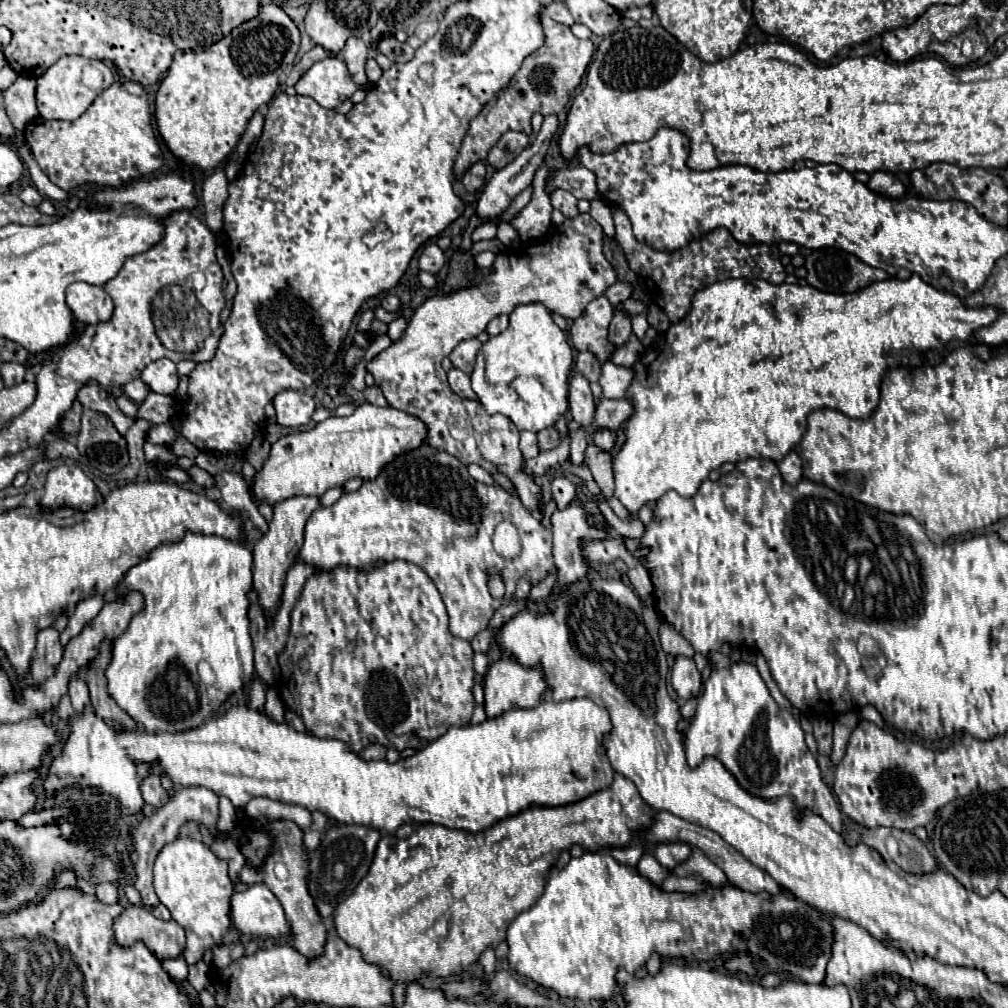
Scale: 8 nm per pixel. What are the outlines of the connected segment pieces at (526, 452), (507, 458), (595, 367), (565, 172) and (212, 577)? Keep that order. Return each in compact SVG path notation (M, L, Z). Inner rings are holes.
M522 431L522 455L524 459L538 455L538 445L536 445L536 435L530 431Z
M580 213L574 219L556 225L546 241L510 249L496 257L498 269L494 269L482 285L424 301L412 313L402 337L368 361L366 371L372 373L390 407L416 415L426 425L424 443L450 453L464 465L476 463L488 473L498 471L506 475L516 485L522 503L536 519L542 519L542 511L536 503L540 487L532 477L522 473L524 459L518 449L516 425L504 415L488 415L480 401L466 401L454 395L448 387L442 359L466 337L472 339L480 335L496 315L512 313L516 305L544 303L548 311L558 313L564 319L580 317L586 305L604 295L616 281L616 271L602 253L602 227L588 213Z
M580 351L578 357L576 357L576 369L592 383L592 381L598 381L600 377L600 361L596 359L594 353L590 351Z
M568 165L564 169L554 171L552 179L546 183L546 193L550 195L558 187L570 191L576 199L588 199L588 201L598 199L594 173L580 165Z
M188 531L176 543L164 543L156 547L146 559L130 567L124 579L118 583L120 593L114 601L122 601L128 591L140 593L144 597L144 609L136 613L128 629L118 635L112 643L112 661L106 669L108 693L136 723L144 725L146 731L188 731L204 723L214 711L234 693L236 687L242 689L244 679L255 674L254 650L250 636L248 599L246 593L252 587L252 553L240 541L228 541L218 535L202 535ZM216 633L228 633L228 639L216 637ZM208 661L216 675L216 683L202 685L196 665Z

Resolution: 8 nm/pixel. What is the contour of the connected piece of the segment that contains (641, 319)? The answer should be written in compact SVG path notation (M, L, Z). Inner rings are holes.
M626 312L624 314L630 318L632 325L632 332L639 337L640 340L643 339L645 332L649 328L649 323L647 322L646 316L640 314L634 317L630 317Z

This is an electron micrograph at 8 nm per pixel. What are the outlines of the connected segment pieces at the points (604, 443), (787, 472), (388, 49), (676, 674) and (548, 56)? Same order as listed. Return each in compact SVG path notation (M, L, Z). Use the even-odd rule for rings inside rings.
M598 431L598 433L594 433L594 435L592 435L592 439L594 439L594 443L596 443L598 447L602 447L602 449L610 451L610 449L612 449L612 445L614 445L616 433L610 433L610 431Z
M790 451L790 453L778 463L778 467L780 467L780 473L784 475L784 481L786 481L786 483L796 485L796 483L802 479L802 461L800 461L800 457L798 457L796 451Z
M384 37L378 43L378 51L386 55L392 63L408 63L414 57L414 49L408 43L400 43L394 37Z
M678 655L672 667L672 687L680 699L694 699L700 693L700 673L692 659Z
M540 13L538 19L540 19L544 35L546 35L544 45L524 59L524 65L518 69L518 73L512 77L512 81L504 89L500 89L496 93L496 97L492 101L488 101L482 107L482 111L470 121L468 133L462 141L458 159L454 163L454 177L456 179L462 177L464 171L470 165L474 165L476 161L484 161L488 157L488 151L498 143L502 133L506 133L510 129L532 133L530 119L536 111L542 115L560 113L568 105L570 95L580 85L580 81L588 69L588 63L592 59L594 43L590 39L582 41L582 39L574 37L570 27L552 21L544 13ZM536 71L544 71L546 75L536 75Z

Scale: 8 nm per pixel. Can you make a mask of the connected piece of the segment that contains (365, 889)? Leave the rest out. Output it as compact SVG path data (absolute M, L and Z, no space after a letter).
M614 775L614 783L604 789L598 791L590 797L586 797L584 801L576 803L576 805L568 805L568 807L530 807L528 811L522 811L520 815L512 815L508 819L502 819L500 823L474 833L466 833L466 831L456 831L456 829L446 829L440 825L420 825L418 831L412 833L412 837L408 839L398 839L394 835L382 835L378 847L376 847L376 855L374 855L374 863L368 871L368 875L358 883L358 891L352 893L352 897L348 897L346 901L342 901L336 911L334 911L334 927L336 933L340 935L340 939L344 939L344 943L348 943L350 947L356 947L362 951L364 959L368 959L368 963L380 963L380 967L384 971L388 971L388 975L392 975L392 979L396 979L396 991L392 991L392 1007L404 1007L404 987L408 987L408 983L416 983L424 977L432 977L432 979L448 979L452 975L460 975L464 971L470 969L470 965L474 961L480 959L482 951L486 951L488 947L498 947L500 941L504 941L506 937L506 929L510 925L510 921L520 913L526 911L528 907L532 907L532 903L542 895L544 891L544 881L548 875L548 869L558 861L558 855L562 849L570 849L572 843L582 845L586 851L598 851L604 847L624 847L632 841L632 835L640 829L644 829L646 825L650 825L652 821L652 809L640 799L640 793L636 789L636 785L622 777L622 775Z

